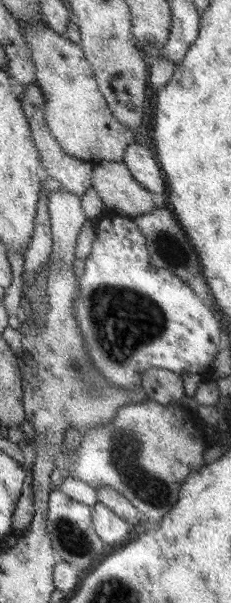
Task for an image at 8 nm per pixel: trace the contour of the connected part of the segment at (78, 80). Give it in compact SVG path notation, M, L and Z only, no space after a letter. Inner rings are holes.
M39 18L35 24L18 24L31 52L36 86L44 98L44 124L60 150L70 158L94 165L100 162L122 162L124 150L134 142L133 132L124 129L108 111L80 46L64 40L39 22Z

